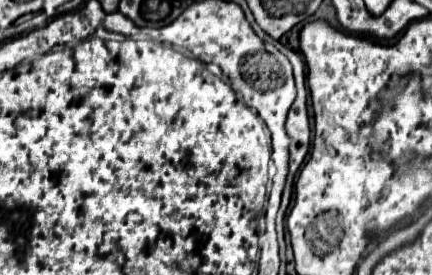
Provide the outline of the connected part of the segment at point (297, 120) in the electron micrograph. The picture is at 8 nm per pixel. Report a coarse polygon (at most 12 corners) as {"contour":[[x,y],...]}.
{"contour":[[295,71],[297,99],[287,117],[289,177],[311,145],[305,71]]}

